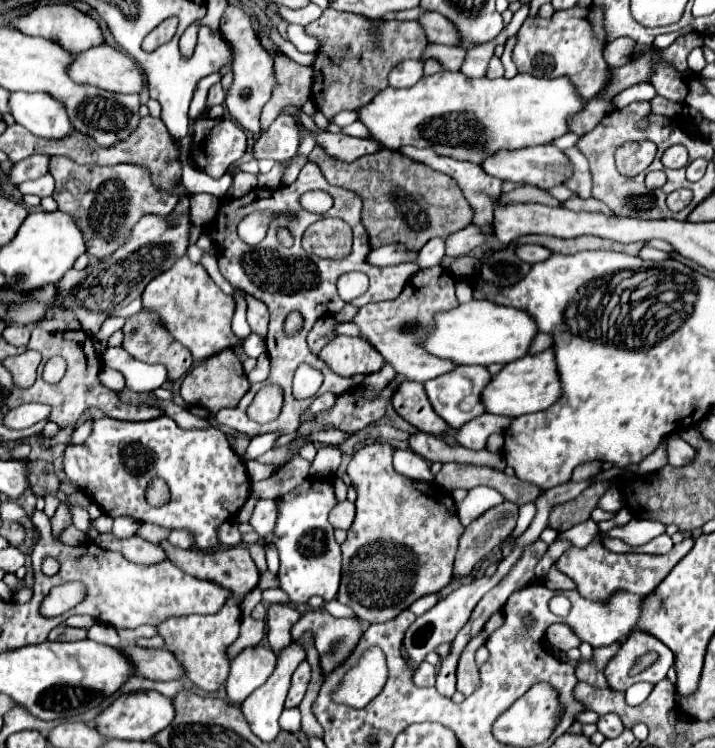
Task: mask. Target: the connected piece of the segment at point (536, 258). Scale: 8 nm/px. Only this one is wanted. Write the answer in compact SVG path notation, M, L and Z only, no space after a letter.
M524 244L524 246L516 246L516 256L528 264L536 264L544 258L548 258L550 250L546 250L544 246L534 246L534 244Z

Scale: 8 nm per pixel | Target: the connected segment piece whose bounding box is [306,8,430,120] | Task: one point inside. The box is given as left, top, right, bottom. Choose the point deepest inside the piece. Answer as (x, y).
(349, 71)

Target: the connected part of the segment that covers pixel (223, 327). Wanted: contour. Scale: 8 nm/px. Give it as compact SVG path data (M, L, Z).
M186 256L146 286L142 294L142 308L154 312L160 318L160 322L174 336L174 340L184 344L192 352L194 362L208 360L224 350L242 348L244 344L244 340L238 338L230 328L234 314L232 296L226 296L214 284L204 266L192 264Z

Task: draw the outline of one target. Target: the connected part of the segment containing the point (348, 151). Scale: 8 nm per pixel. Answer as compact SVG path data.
M320 132L316 144L326 150L326 154L340 158L340 160L356 160L364 154L374 154L382 150L382 144L376 140L362 140L344 134L324 134Z

